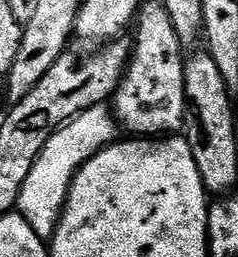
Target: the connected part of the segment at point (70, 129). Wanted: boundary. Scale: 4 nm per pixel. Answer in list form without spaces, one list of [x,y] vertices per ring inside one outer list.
[[[104,106],[78,113],[73,120],[53,132],[22,186],[18,205],[20,215],[26,218],[26,222],[30,222],[30,226],[40,237],[51,237],[56,231],[56,223],[60,220],[60,213],[64,211],[68,188],[76,177],[76,171],[90,158],[94,158],[94,154],[117,143],[116,132],[118,133],[116,117]]]

